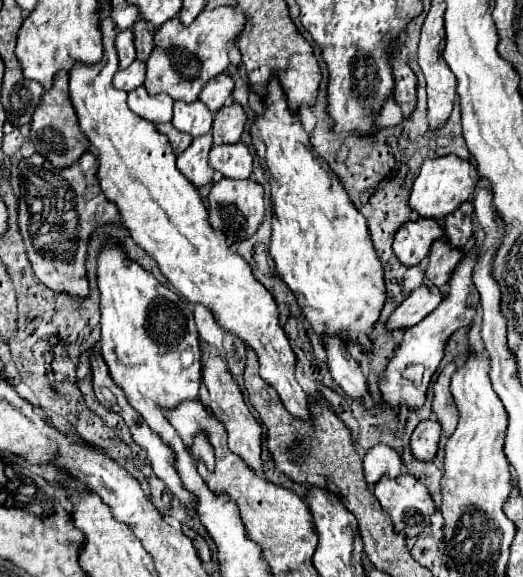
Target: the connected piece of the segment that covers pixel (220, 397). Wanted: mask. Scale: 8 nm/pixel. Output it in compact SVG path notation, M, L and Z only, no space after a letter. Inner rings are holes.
M201 345L205 359L203 359L203 383L211 393L211 407L215 411L215 417L225 425L229 435L229 449L237 453L253 471L261 471L261 425L251 415L243 401L243 393L233 379L227 363L221 359L221 351L211 345Z

